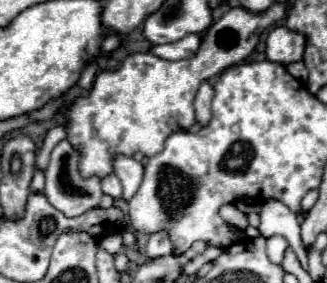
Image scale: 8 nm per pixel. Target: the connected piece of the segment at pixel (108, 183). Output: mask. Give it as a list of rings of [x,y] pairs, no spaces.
[[[108,174],[104,180],[102,180],[102,192],[112,196],[112,198],[120,198],[122,196],[122,184],[120,180],[116,178],[116,174]]]

